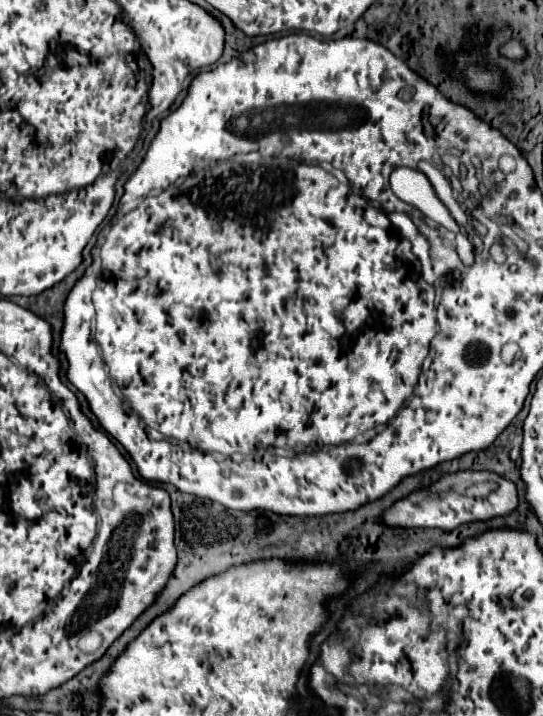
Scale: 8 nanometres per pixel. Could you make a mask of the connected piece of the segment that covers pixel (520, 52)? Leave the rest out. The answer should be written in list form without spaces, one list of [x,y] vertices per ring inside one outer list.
[[[510,40],[504,46],[500,46],[500,54],[510,60],[524,60],[526,58],[526,46],[520,40]]]

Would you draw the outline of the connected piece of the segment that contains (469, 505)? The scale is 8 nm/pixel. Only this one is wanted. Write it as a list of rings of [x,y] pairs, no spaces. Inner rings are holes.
[[[456,472],[446,474],[430,488],[420,488],[410,496],[398,500],[392,508],[382,514],[382,522],[388,526],[402,526],[402,528],[442,528],[454,530],[460,524],[470,522],[484,522],[494,516],[504,516],[518,506],[518,492],[510,480],[494,472]]]

